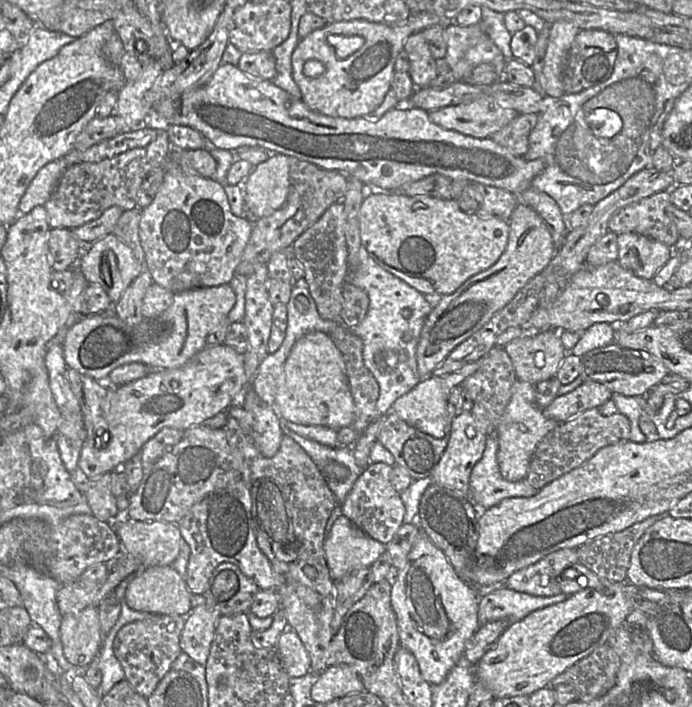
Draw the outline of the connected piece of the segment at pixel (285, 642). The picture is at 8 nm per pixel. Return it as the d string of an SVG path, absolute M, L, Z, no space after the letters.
M288 627L280 635L276 651L289 678L301 677L310 671L309 655L293 629Z

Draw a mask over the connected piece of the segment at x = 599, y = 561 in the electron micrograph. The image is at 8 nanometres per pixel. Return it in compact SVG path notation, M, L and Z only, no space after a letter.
M651 516L623 531L593 539L576 549L578 563L598 577L614 582L627 581L632 550L659 517Z

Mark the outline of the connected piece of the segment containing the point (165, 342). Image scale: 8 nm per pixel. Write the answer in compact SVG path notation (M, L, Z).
M228 284L220 285L217 287L209 287L209 288L197 288L187 291L182 291L178 293L174 293L172 304L168 309L162 312L160 315L152 318L143 318L142 321L137 325L127 325L123 321L121 321L115 314L94 314L94 315L86 315L83 316L82 319L76 321L77 316L72 316L73 323L64 340L63 343L63 351L64 351L64 360L68 368L74 369L84 375L87 375L98 382L105 382L108 378L108 375L115 368L129 364L129 363L141 363L150 368L166 368L166 369L175 369L185 365L195 354L201 351L206 346L206 338L215 328L219 326L220 323L228 319L228 314L236 303L236 295L233 292L232 288Z

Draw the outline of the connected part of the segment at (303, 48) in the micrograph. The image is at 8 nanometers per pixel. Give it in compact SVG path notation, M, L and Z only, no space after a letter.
M420 12L404 23L388 26L366 20L326 24L300 39L291 56L292 77L306 106L331 117L371 116L391 88L394 66L405 40L427 27L446 24L438 15Z

